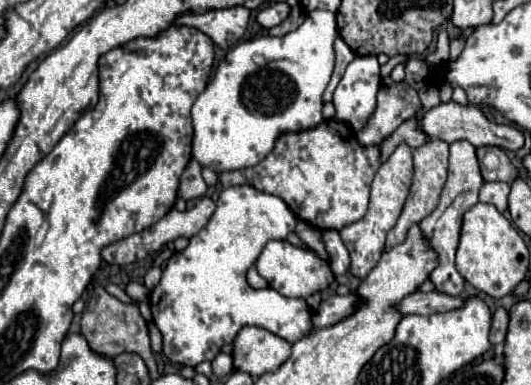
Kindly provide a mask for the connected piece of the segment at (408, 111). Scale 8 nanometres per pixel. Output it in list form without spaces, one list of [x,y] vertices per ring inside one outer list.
[[[391,77],[383,79],[383,87],[377,95],[377,109],[371,115],[367,127],[357,133],[363,147],[381,145],[403,121],[415,117],[421,109],[417,91],[407,83],[395,83]]]

